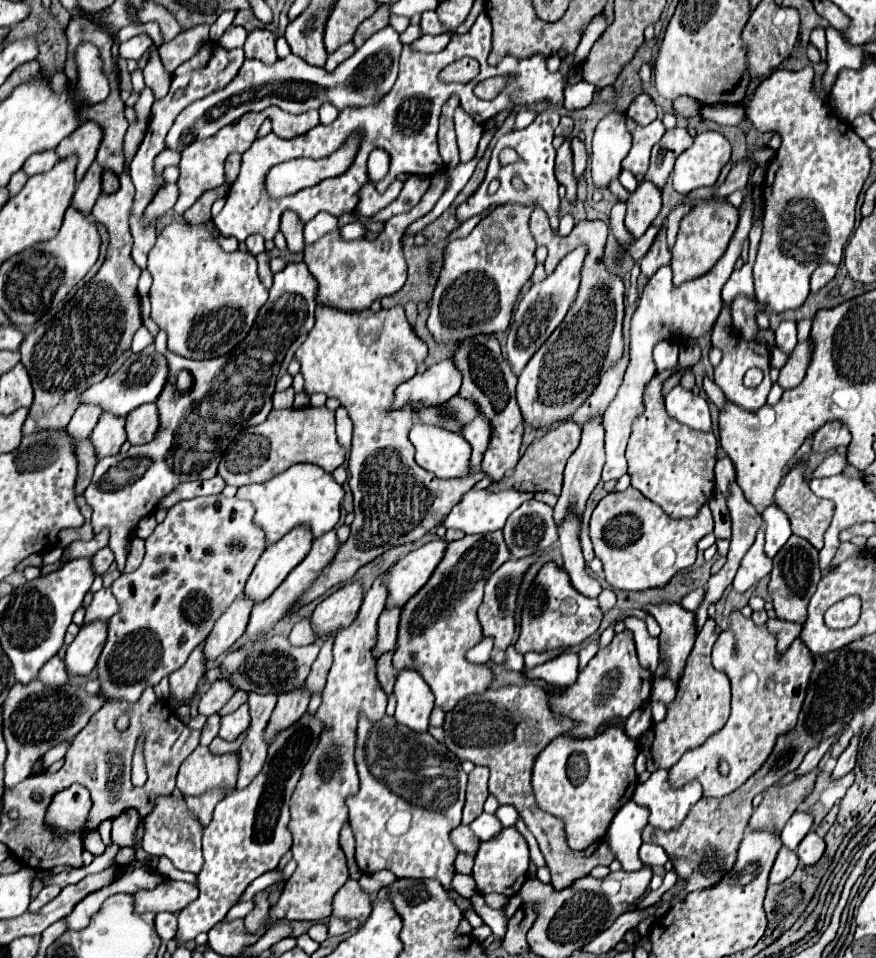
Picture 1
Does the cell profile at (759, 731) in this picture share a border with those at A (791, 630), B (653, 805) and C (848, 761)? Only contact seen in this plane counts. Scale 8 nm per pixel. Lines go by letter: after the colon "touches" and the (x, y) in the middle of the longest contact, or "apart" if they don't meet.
A: touches (776, 639)
B: touches (685, 783)
C: apart

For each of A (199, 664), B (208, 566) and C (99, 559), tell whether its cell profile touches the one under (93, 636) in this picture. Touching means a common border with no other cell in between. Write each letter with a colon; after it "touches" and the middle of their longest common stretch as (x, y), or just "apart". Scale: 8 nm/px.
A: apart
B: touches (103, 645)
C: apart

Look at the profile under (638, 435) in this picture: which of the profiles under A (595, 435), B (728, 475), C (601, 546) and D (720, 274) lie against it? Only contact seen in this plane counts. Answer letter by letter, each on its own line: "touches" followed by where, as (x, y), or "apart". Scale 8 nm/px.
A: apart
B: touches (713, 473)
C: touches (662, 508)
D: touches (634, 420)

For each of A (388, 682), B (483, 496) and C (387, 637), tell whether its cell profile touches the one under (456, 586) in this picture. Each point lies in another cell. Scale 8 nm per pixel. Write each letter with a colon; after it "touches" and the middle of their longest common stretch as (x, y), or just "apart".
A: touches (392, 662)
B: touches (483, 533)
C: touches (398, 627)

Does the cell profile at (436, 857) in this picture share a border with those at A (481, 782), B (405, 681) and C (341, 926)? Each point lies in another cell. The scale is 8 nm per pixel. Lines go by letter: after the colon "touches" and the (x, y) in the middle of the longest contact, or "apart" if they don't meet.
A: touches (464, 799)
B: touches (407, 726)
C: apart

